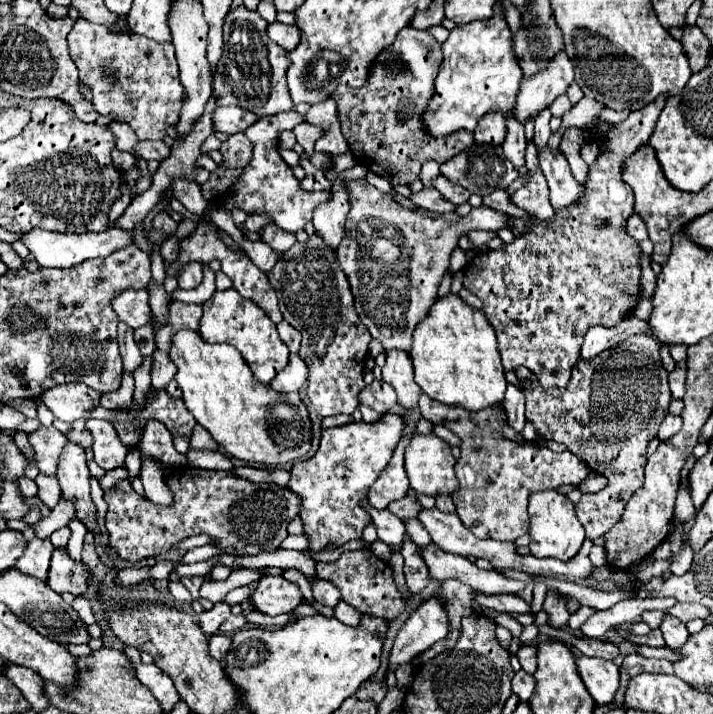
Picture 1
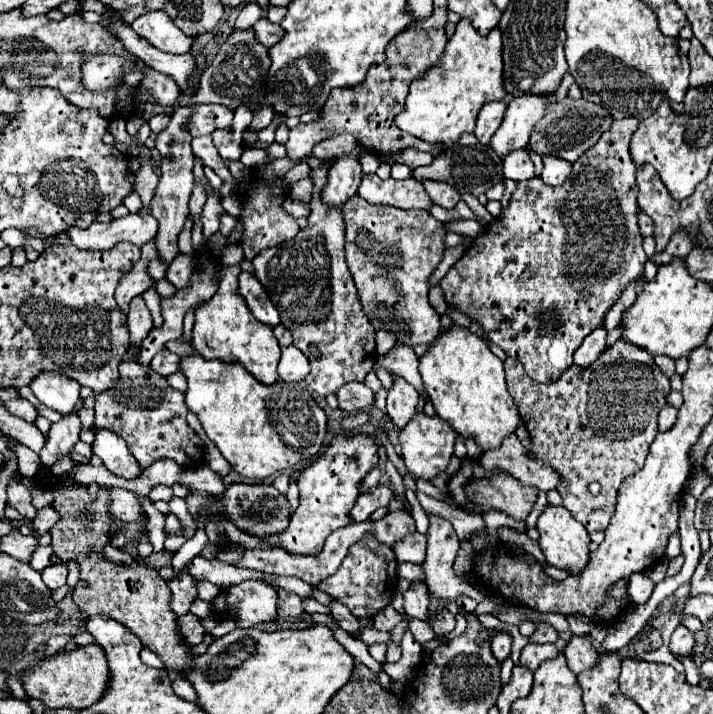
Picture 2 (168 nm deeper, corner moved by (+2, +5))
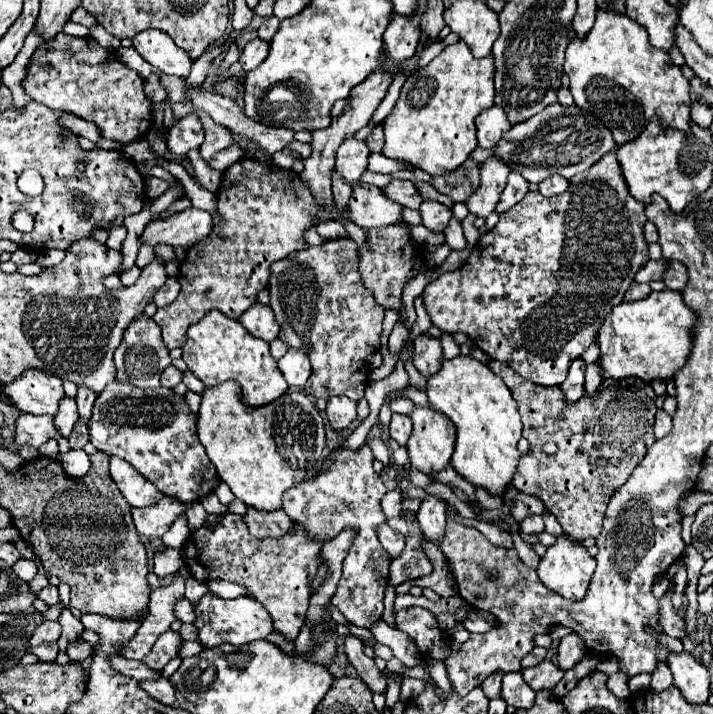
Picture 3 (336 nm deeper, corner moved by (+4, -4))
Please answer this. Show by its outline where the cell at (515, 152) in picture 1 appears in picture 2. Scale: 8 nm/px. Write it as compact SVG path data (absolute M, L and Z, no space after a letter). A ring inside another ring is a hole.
M513 150L503 160L503 176L507 180L515 180L515 182L533 178L533 162L531 162L527 150Z

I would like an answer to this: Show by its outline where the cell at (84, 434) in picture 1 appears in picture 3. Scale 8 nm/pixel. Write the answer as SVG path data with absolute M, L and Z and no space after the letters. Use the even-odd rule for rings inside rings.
M79 387L79 391L77 391L77 399L75 399L75 401L77 401L77 407L79 407L79 417L81 417L81 421L89 421L95 397L97 397L97 395L91 393L91 389Z

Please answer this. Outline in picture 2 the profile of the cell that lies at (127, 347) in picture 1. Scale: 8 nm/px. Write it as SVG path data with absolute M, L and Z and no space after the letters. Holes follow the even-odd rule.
M151 240L149 244L145 244L145 248L141 252L143 254L141 254L139 262L133 264L133 270L129 270L129 274L125 274L125 278L121 278L121 284L117 286L117 292L115 292L115 300L123 314L127 314L127 306L133 296L141 296L147 290L147 286L153 286L153 280L147 274L147 264L157 256L155 242Z

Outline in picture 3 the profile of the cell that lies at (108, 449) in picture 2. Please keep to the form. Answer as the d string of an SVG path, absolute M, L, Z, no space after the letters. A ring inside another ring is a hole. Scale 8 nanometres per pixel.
M111 457L109 463L111 463L111 467L109 467L111 477L131 507L155 505L163 497L153 487L153 483L143 479L143 475L139 475L127 461L123 461L119 457Z

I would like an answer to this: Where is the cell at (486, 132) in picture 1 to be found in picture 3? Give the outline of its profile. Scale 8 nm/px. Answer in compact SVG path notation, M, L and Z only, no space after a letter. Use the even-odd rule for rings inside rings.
M497 105L483 111L475 119L475 123L477 123L477 141L479 141L479 147L483 149L493 149L499 143L499 139L511 129L511 123L505 111Z

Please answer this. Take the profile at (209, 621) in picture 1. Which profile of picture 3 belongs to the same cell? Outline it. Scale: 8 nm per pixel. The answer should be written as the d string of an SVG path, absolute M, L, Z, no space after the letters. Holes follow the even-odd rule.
M169 629L169 631L165 631L165 633L157 639L155 647L151 649L151 653L147 655L147 659L143 659L143 661L145 661L151 669L161 671L171 659L179 657L179 649L181 649L181 645L183 645L181 633Z

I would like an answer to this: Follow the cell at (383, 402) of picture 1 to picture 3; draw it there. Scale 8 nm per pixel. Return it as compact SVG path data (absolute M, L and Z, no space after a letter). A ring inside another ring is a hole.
M345 395L329 399L327 417L333 429L345 429L357 419L357 403Z

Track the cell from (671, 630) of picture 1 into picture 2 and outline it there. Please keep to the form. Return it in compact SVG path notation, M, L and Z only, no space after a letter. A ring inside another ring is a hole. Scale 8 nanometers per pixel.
M677 626L677 630L671 634L671 642L669 642L669 650L673 656L687 656L691 658L695 640L693 634L685 628L685 626Z

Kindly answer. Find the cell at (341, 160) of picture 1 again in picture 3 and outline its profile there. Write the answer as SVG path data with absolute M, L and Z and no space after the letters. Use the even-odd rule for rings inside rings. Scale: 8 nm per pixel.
M349 135L337 151L337 163L335 163L337 175L349 185L359 183L363 171L367 169L367 157L369 151L365 141L357 141L353 135Z

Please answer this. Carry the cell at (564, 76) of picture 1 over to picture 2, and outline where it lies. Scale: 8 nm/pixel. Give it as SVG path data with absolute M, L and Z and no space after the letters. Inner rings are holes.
M529 94L509 100L503 124L489 142L489 146L497 150L499 158L505 158L509 152L527 146L533 126L543 118L545 108L551 100L553 96L529 96Z

